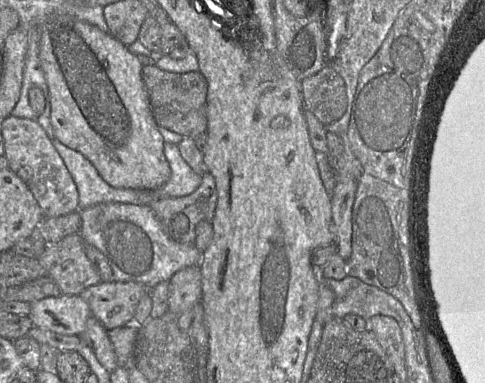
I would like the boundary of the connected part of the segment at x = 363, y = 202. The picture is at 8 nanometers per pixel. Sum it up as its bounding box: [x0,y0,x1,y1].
[346,172,420,329]

